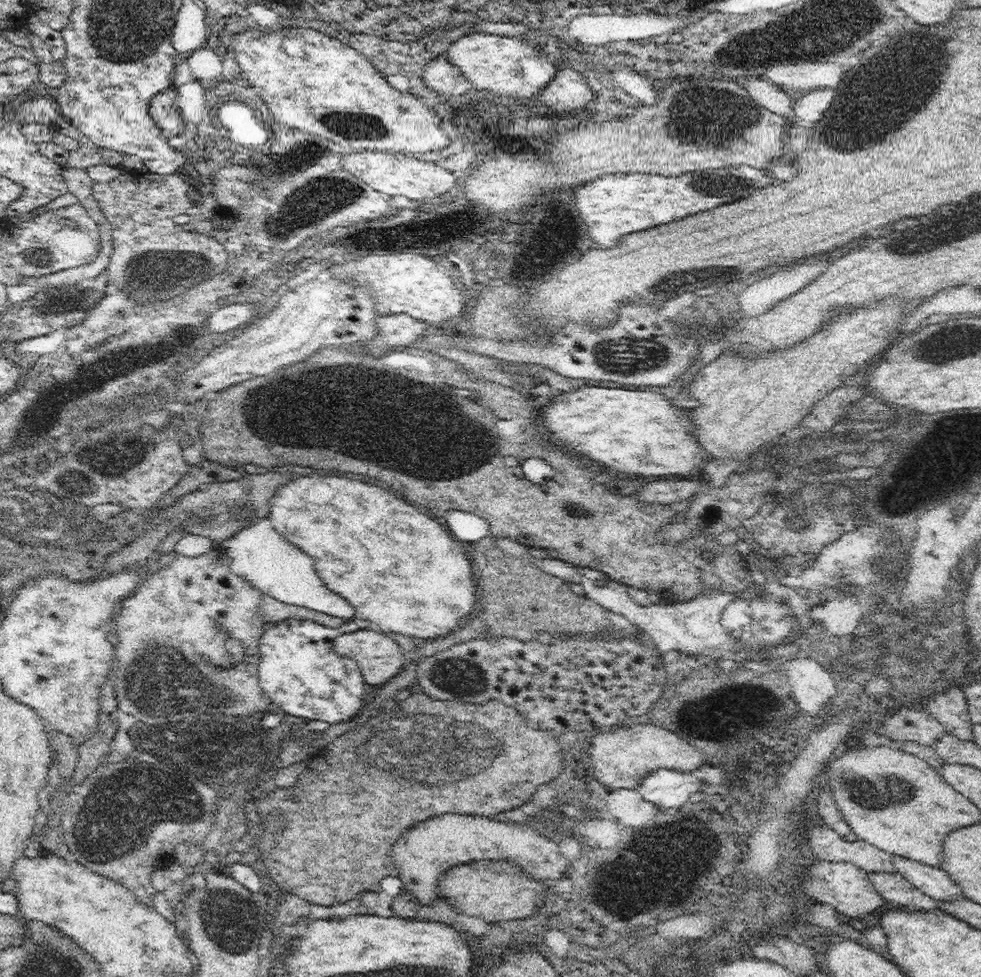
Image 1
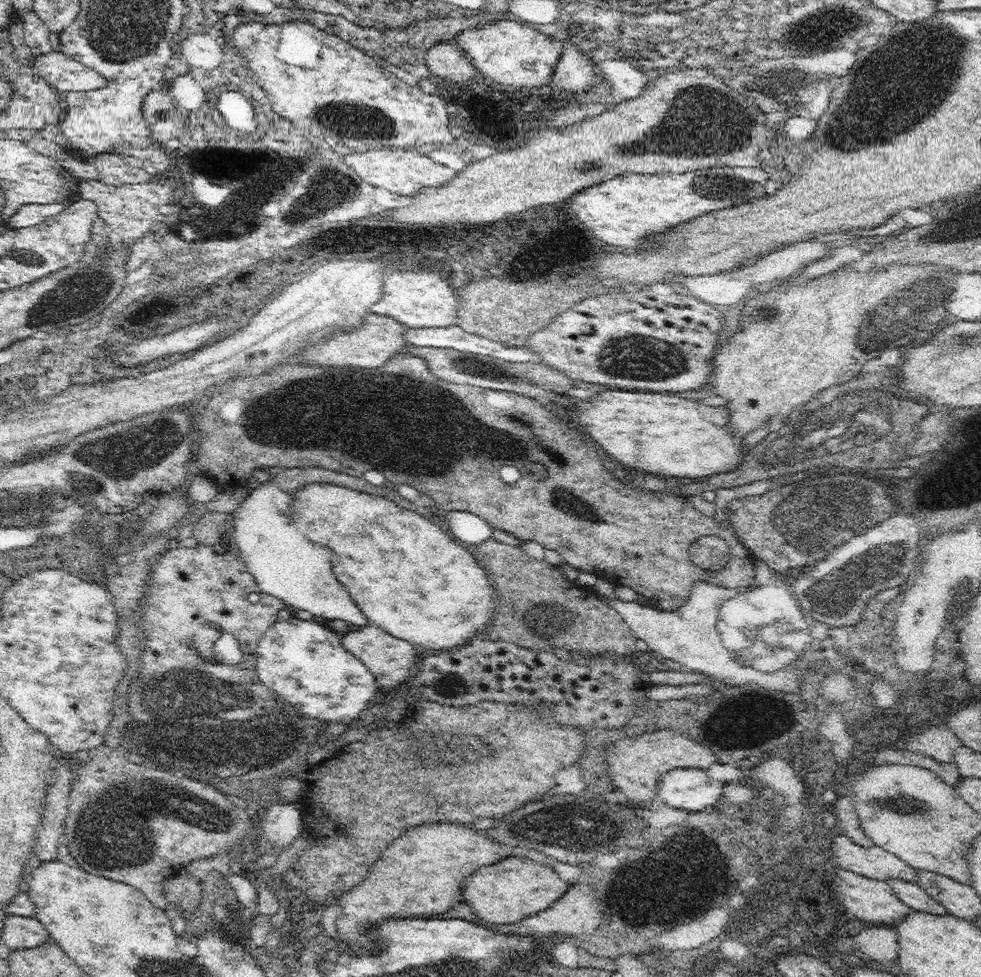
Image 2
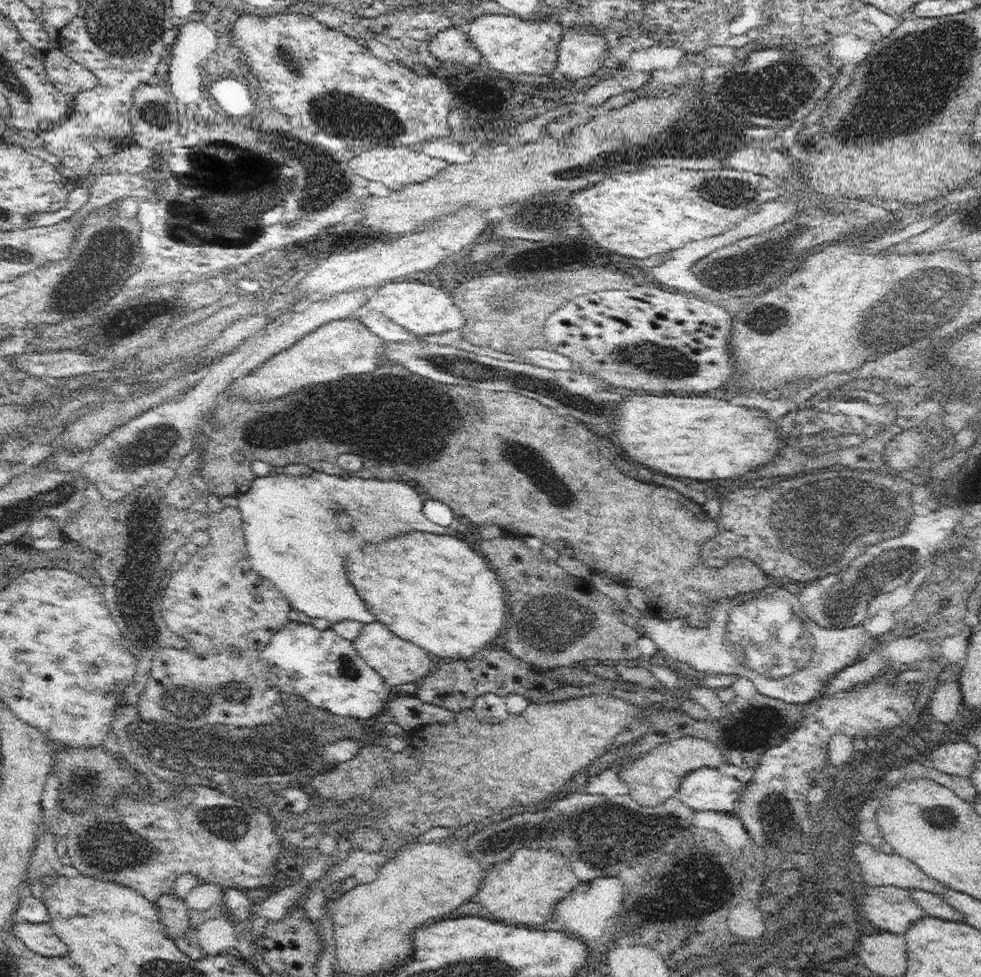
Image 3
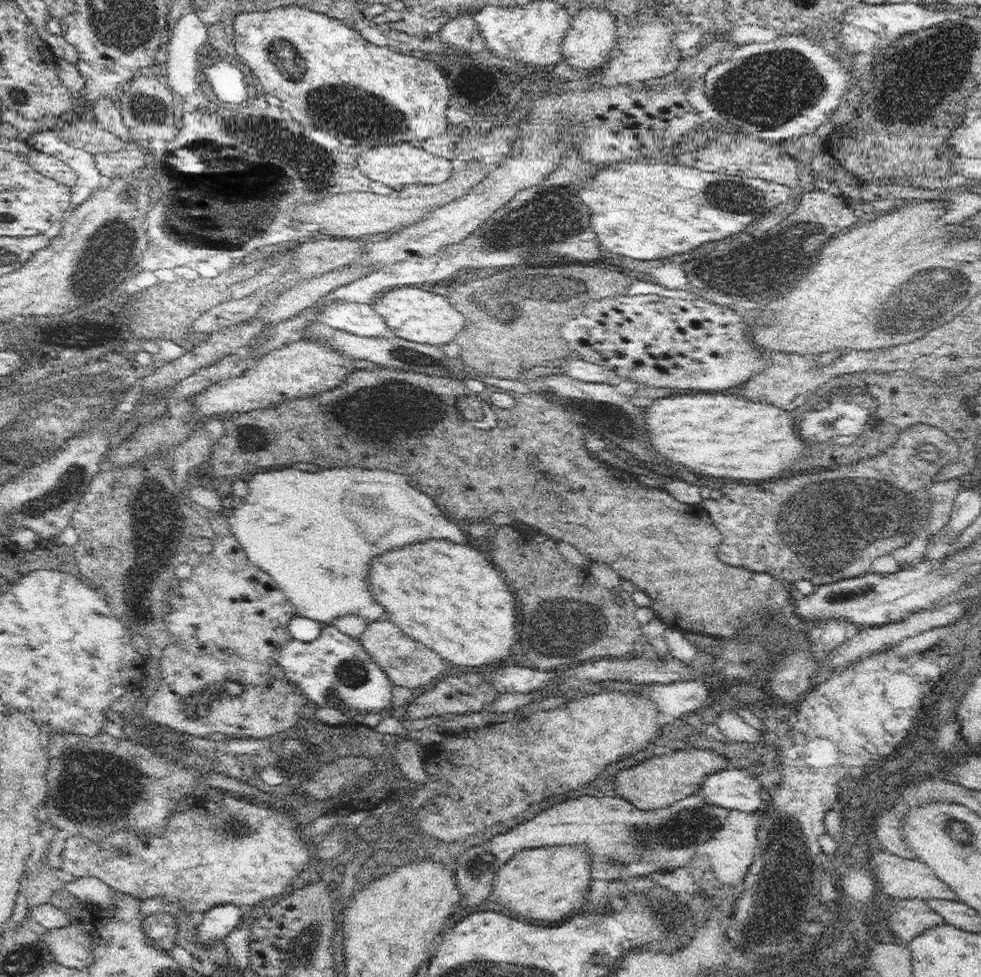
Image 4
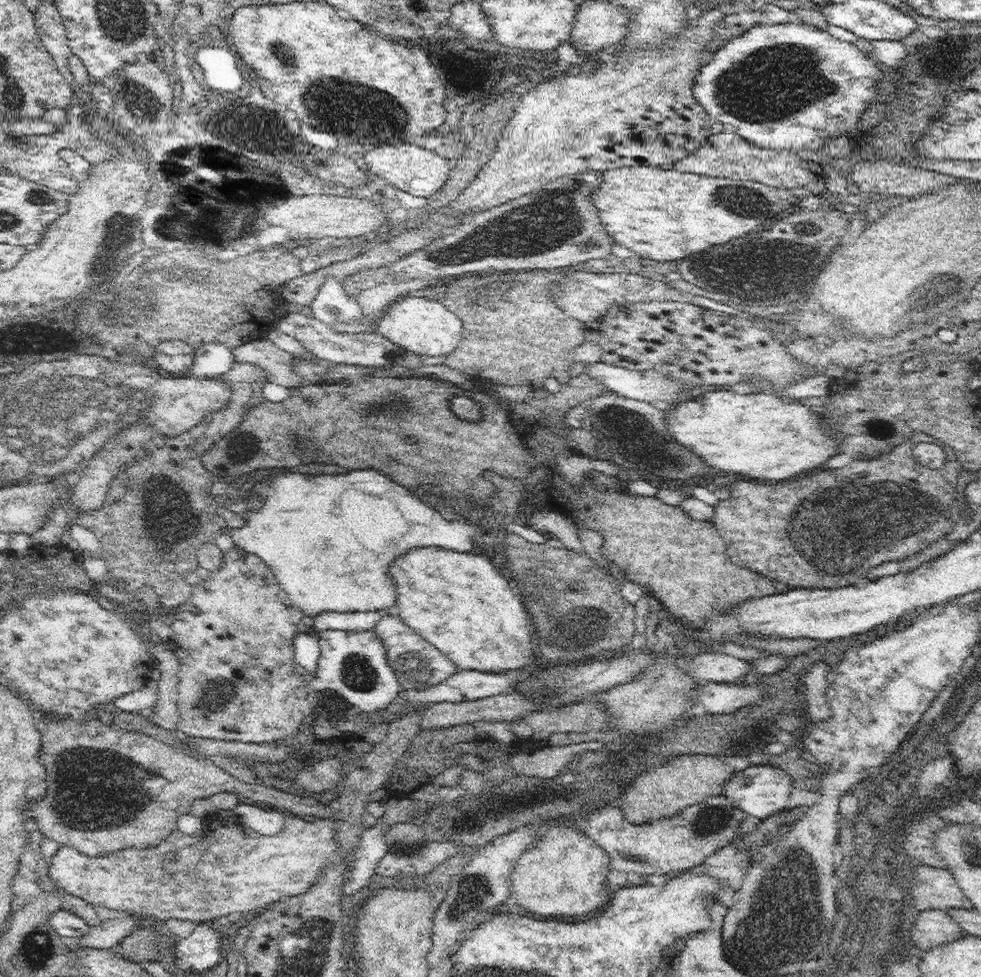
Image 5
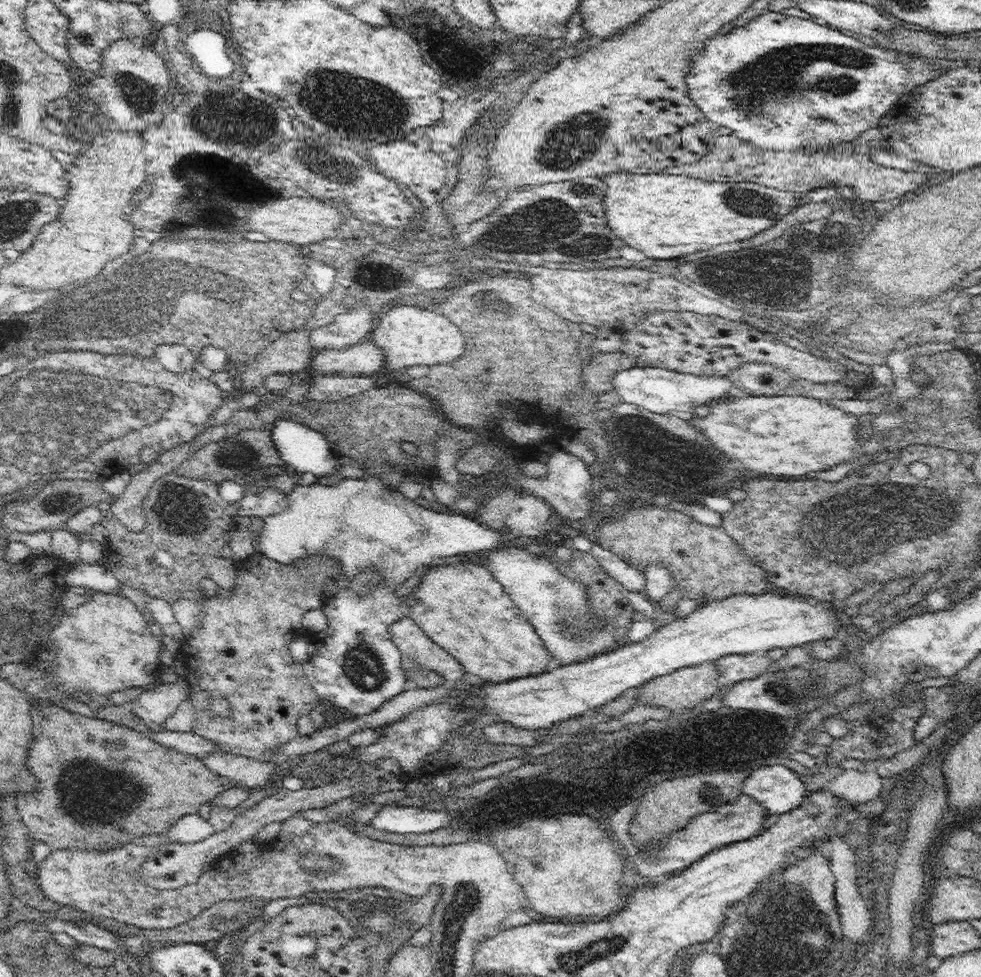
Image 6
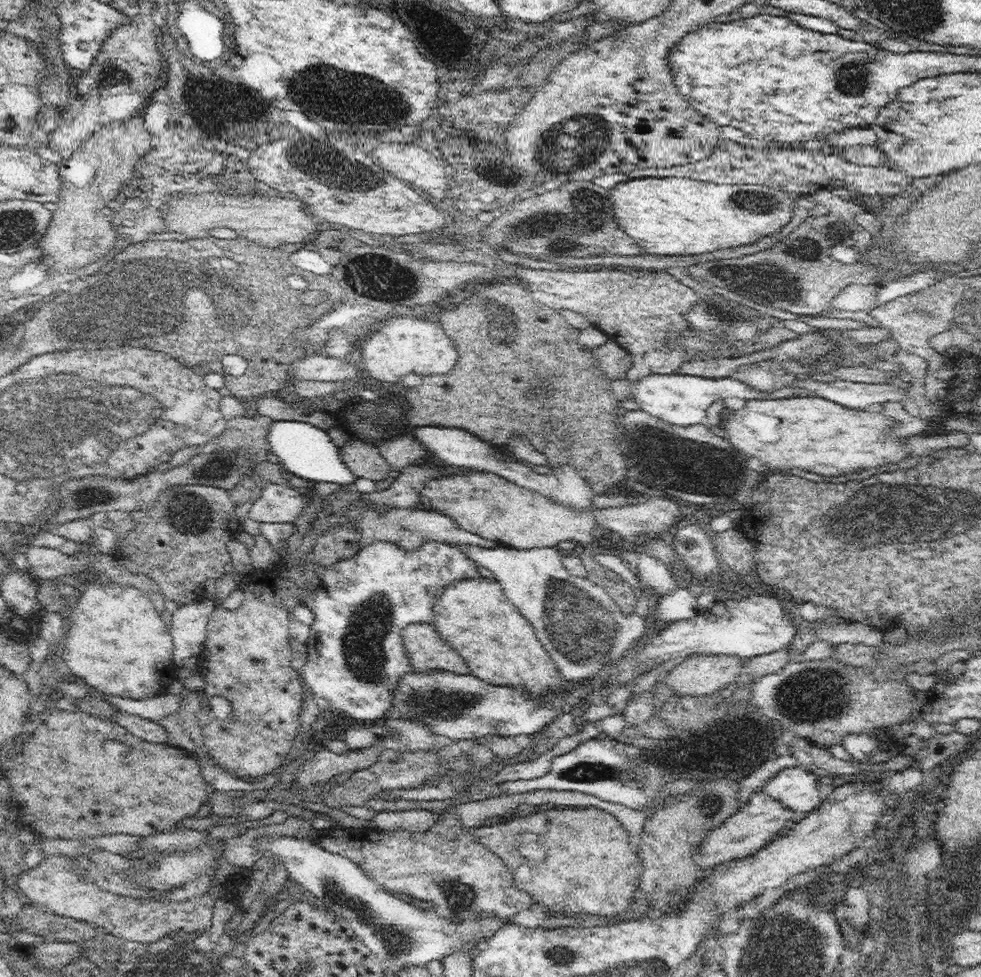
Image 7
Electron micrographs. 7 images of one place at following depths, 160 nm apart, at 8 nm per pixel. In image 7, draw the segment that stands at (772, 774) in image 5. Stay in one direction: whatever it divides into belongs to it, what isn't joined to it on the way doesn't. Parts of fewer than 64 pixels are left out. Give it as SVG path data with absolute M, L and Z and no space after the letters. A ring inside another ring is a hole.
M797 765L782 770L776 778L770 780L765 794L775 797L794 812L798 812L795 822L799 823L824 804L819 782L818 775Z

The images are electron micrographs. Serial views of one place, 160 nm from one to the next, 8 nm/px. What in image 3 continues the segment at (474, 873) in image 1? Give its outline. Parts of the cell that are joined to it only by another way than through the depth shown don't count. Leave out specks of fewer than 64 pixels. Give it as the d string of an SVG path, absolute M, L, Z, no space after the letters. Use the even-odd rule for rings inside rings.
M520 847L504 864L495 864L486 876L486 884L480 890L480 903L496 920L508 920L508 924L544 924L555 918L559 904L571 894L582 880L576 875L576 866L563 851L554 848Z

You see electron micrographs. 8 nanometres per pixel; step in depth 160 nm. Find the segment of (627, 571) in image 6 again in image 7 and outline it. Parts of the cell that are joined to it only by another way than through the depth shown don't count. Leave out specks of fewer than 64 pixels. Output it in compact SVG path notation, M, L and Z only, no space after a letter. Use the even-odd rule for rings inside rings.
M470 471L467 474L452 474L442 477L436 476L421 488L421 505L430 510L438 510L444 516L452 519L452 523L458 529L472 532L486 540L500 540L502 547L512 548L516 551L532 550L534 548L556 547L559 542L574 541L584 548L588 547L593 539L597 528L594 511L598 506L592 502L592 512L584 511L581 507L564 504L563 501L556 500L554 496L548 496L541 492L536 492L527 486L520 486L507 478L492 472Z

